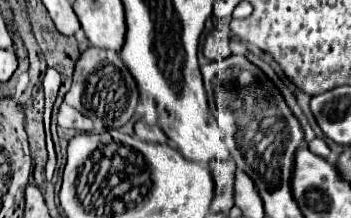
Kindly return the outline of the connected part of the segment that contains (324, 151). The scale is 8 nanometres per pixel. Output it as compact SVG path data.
M315 138L308 143L309 149L324 158L328 158L331 154L331 149L323 139Z

